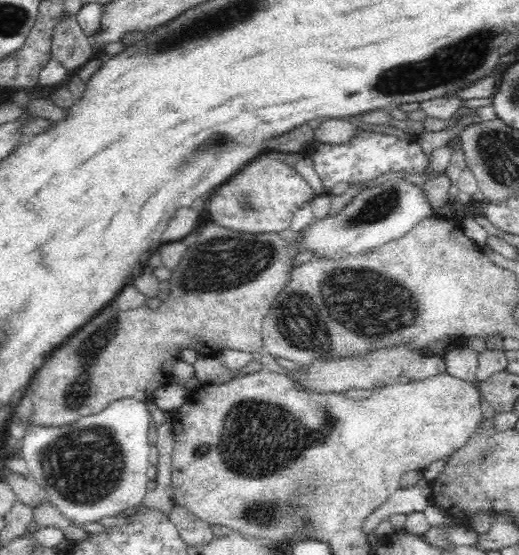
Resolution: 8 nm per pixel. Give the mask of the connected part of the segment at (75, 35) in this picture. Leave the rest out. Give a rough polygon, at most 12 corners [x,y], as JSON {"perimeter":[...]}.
{"perimeter":[[76,18],[53,29],[52,56],[67,72],[95,57]]}

